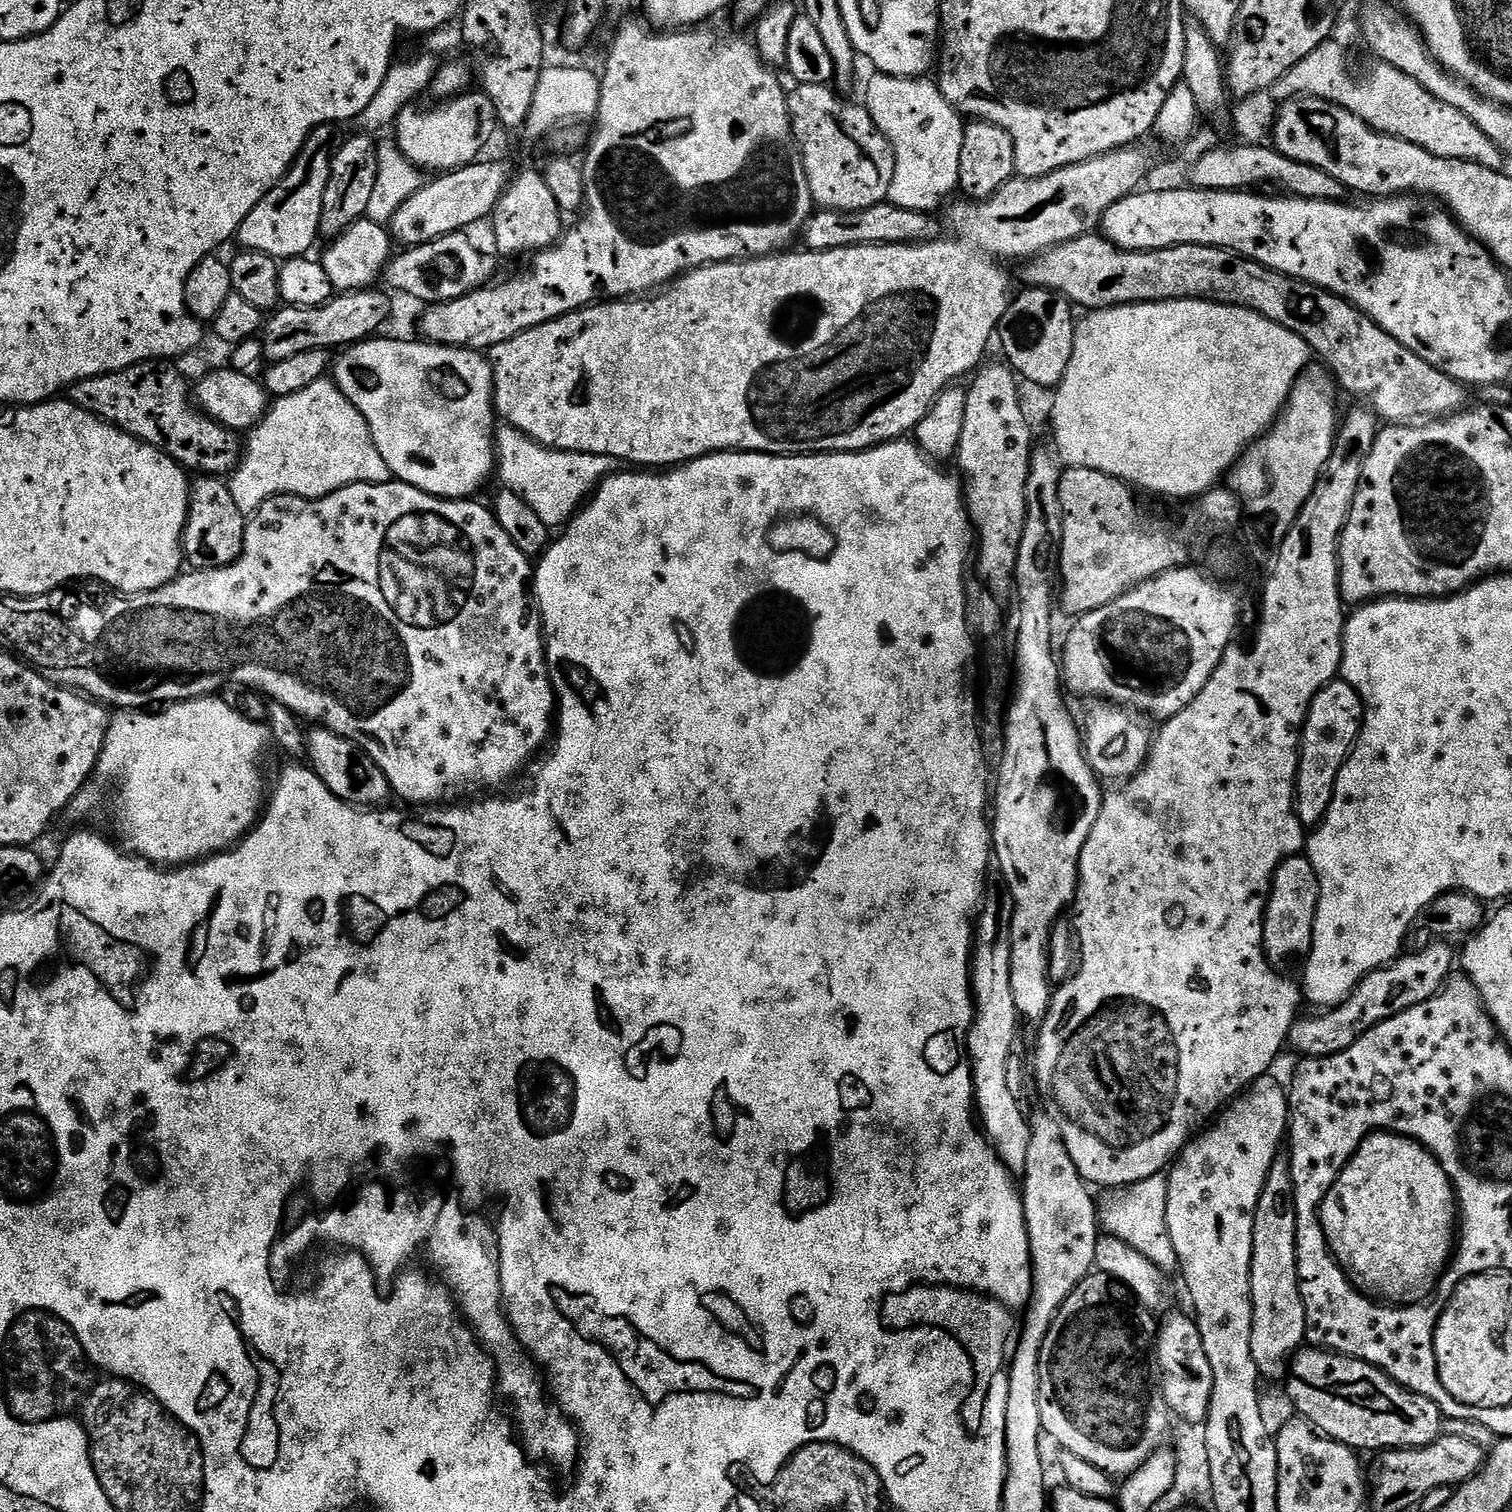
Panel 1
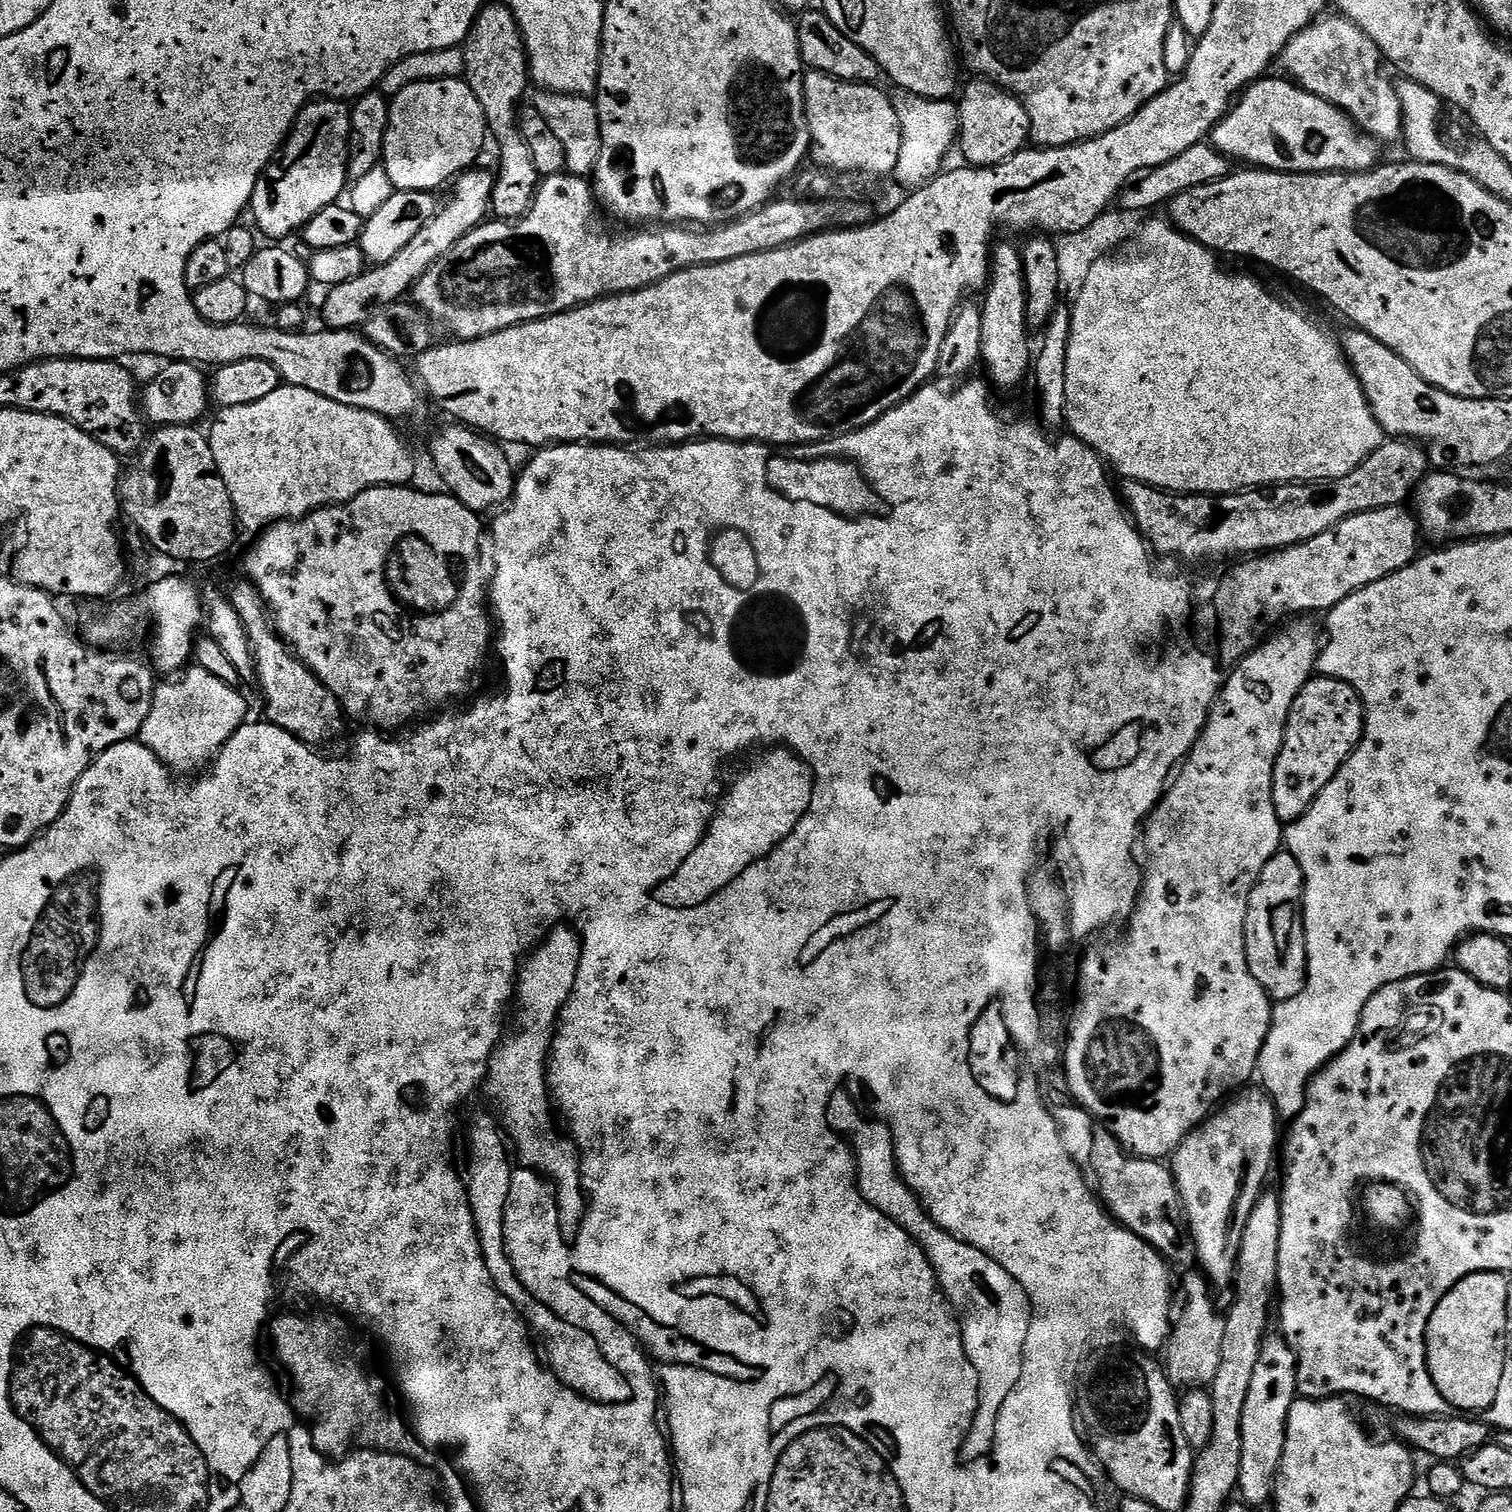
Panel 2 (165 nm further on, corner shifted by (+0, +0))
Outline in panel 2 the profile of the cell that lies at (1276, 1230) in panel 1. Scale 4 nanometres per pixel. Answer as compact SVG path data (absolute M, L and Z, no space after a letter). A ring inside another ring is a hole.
M1269 1334L1264 1338L1264 1345L1262 1350L1258 1354L1258 1366L1254 1368L1254 1379L1250 1382L1250 1394L1246 1394L1246 1407L1242 1410L1242 1466L1240 1467L1240 1483L1238 1485L1238 1492L1241 1496L1243 1503L1249 1506L1255 1506L1255 1504L1264 1504L1273 1499L1274 1489L1276 1486L1276 1478L1280 1474L1280 1463L1282 1462L1282 1450L1286 1446L1286 1426L1288 1425L1288 1415L1290 1414L1290 1406L1294 1401L1298 1399L1298 1393L1296 1391L1296 1355L1292 1353L1292 1347L1288 1345L1287 1340L1280 1334Z

